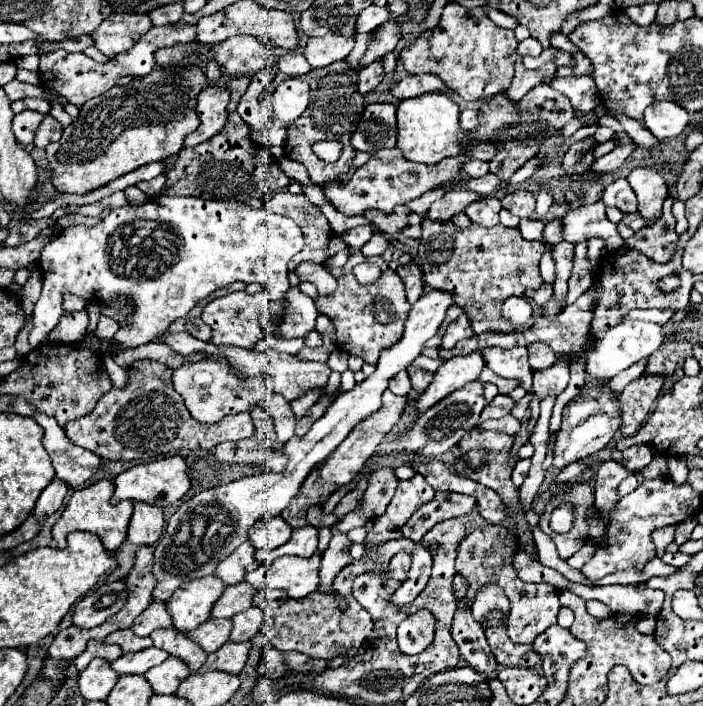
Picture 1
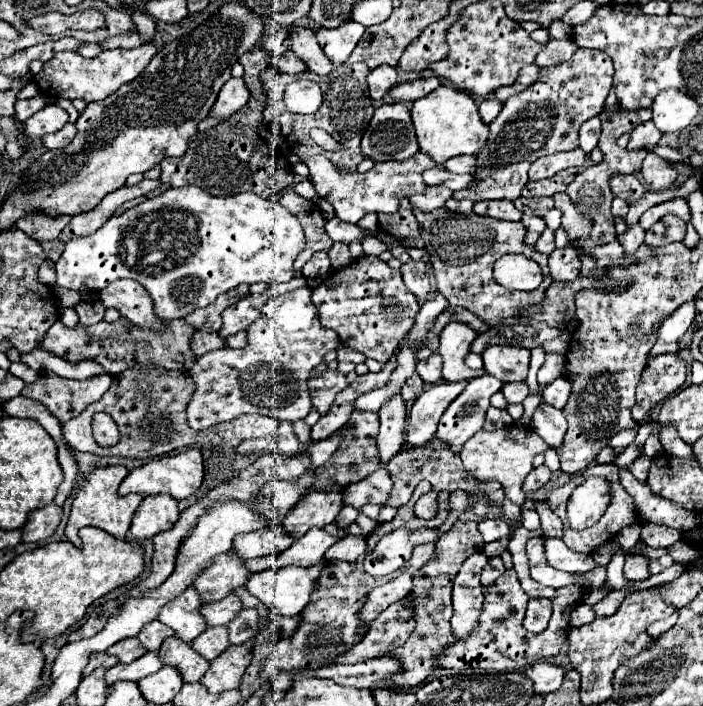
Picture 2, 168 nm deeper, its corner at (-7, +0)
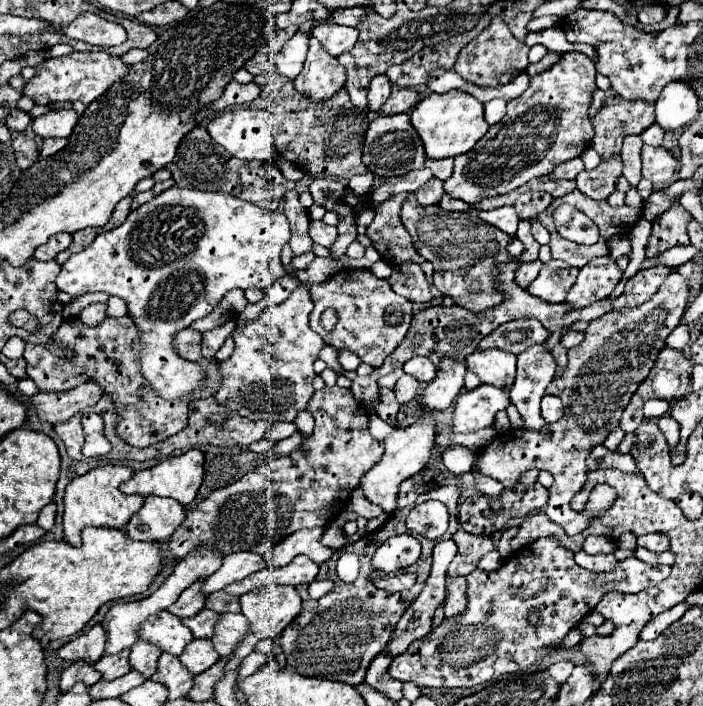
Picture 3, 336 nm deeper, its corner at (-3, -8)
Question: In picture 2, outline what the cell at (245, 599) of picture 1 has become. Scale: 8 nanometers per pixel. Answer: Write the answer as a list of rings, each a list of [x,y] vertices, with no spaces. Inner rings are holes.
[[[229,594],[219,602],[203,604],[201,614],[209,626],[221,626],[221,624],[229,624],[241,612],[241,608],[243,608],[241,600],[235,594]]]

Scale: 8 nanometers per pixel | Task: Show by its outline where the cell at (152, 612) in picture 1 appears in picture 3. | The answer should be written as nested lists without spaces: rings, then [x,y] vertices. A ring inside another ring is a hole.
[[[137,642],[131,648],[129,664],[131,664],[133,670],[137,670],[145,678],[149,678],[157,670],[157,658],[159,658],[159,654],[161,654],[161,650],[155,650],[155,646],[151,646],[147,642]]]

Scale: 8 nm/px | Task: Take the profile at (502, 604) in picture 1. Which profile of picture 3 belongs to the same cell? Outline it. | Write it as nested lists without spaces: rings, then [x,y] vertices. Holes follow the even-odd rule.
[[[497,550],[485,554],[485,556],[481,558],[481,562],[479,562],[479,568],[481,568],[481,570],[497,570],[499,566],[501,566],[501,554],[499,554]]]

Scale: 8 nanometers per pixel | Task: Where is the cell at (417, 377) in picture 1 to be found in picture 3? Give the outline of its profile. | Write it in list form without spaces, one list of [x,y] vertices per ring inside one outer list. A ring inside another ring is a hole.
[[[417,356],[417,358],[411,358],[409,362],[403,364],[403,370],[411,376],[415,376],[421,384],[429,384],[433,378],[435,378],[435,366],[429,358],[423,358],[423,356]]]

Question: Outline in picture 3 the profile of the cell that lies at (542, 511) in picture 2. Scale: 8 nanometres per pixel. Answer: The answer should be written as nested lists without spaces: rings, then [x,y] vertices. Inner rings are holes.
[[[539,538],[511,552],[499,570],[471,572],[467,608],[455,618],[445,618],[425,638],[411,642],[403,654],[395,656],[389,674],[401,682],[415,682],[419,688],[471,688],[519,676],[547,656],[547,644],[563,640],[573,626],[579,626],[607,592],[645,590],[663,582],[669,572],[671,566],[645,564],[633,556],[621,560],[611,572],[591,572],[577,566],[573,552],[557,546],[555,538]],[[531,610],[541,614],[537,624],[527,620]]]

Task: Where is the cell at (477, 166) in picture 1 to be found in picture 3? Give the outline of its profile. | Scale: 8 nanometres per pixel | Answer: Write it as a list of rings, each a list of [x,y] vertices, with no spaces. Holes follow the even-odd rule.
[[[427,158],[425,168],[429,168],[433,172],[433,176],[437,176],[439,180],[447,180],[453,172],[453,158],[441,158],[441,160]]]

